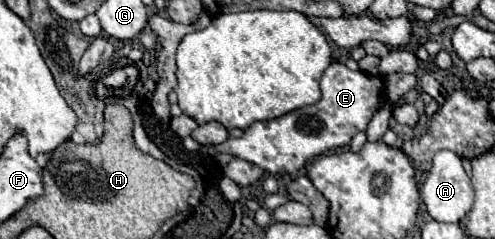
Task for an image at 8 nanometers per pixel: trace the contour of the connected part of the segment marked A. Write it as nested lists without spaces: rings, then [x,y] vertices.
[[[438,151],[434,155],[432,169],[422,185],[422,201],[426,203],[426,209],[432,219],[444,221],[444,223],[458,223],[466,217],[474,203],[474,189],[470,183],[470,177],[466,175],[462,167],[462,159],[454,155],[452,151]]]

